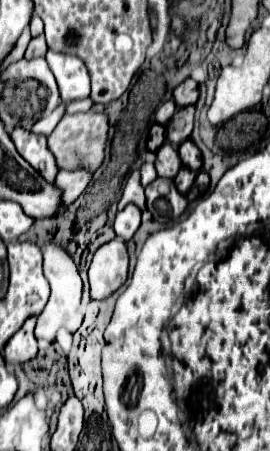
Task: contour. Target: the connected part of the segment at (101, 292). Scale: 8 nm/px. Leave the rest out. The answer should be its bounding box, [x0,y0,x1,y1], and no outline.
[88,238,128,300]

